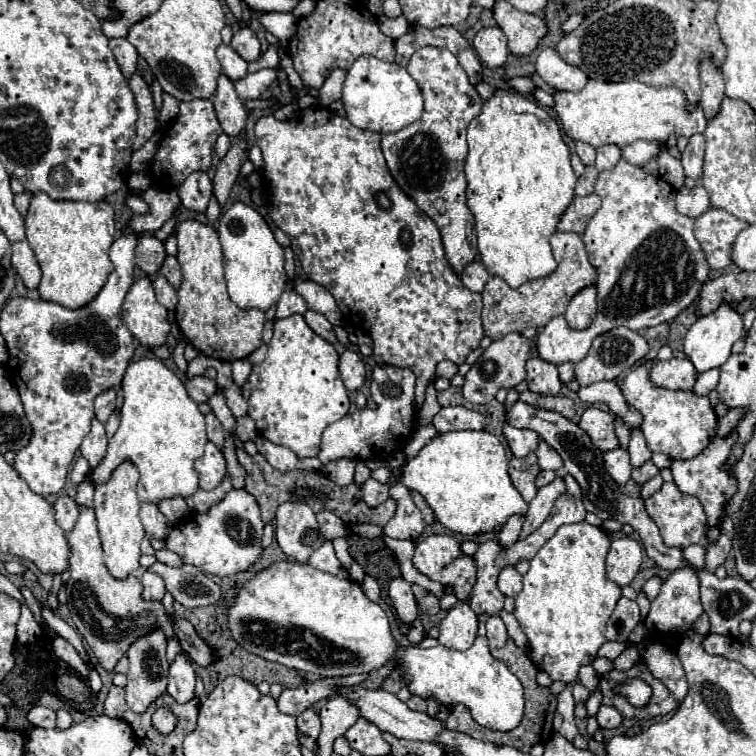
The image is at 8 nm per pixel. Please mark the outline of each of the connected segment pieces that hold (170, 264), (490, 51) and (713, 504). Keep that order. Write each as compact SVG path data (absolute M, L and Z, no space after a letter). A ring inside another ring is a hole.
M167 257L165 259L165 263L161 265L161 275L175 287L175 289L179 289L179 285L181 285L181 271L179 271L179 263L177 263L177 259L175 257Z
M485 27L485 29L481 29L475 35L475 39L473 39L473 47L475 47L479 59L487 67L503 65L507 55L509 55L505 33L499 27Z
M731 431L729 435L725 437L715 437L709 447L705 451L701 451L697 457L693 459L687 459L687 461L673 461L671 463L671 471L673 471L673 481L675 485L691 495L691 497L697 497L705 509L705 515L707 515L707 541L709 543L715 543L715 539L719 537L719 525L721 525L721 519L725 517L725 507L729 505L729 501L733 499L733 495L737 493L737 479L735 479L735 473L733 469L727 467L727 459L731 455L731 449L733 445L737 443L737 433Z

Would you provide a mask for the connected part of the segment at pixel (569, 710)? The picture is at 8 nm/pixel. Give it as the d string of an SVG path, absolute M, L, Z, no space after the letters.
M567 685L561 691L561 695L557 697L559 705L557 705L557 711L555 711L555 717L553 717L553 729L569 741L578 734L578 729L575 727L575 715L573 715L575 699L573 699L571 691L573 691L573 685Z

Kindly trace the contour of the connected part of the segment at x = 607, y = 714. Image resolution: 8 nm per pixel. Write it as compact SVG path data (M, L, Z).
M607 705L599 707L597 723L599 723L601 729L615 729L615 727L621 725L621 721L623 721L623 717L615 707L607 707Z

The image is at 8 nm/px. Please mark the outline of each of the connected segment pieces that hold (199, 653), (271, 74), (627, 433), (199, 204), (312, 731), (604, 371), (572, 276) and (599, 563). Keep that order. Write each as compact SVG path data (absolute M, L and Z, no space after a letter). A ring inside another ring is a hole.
M81 507L79 509L79 519L75 529L67 535L69 545L73 549L73 555L69 559L69 583L67 583L67 595L69 595L69 611L71 619L77 625L79 633L83 639L91 645L91 651L95 653L97 661L107 669L113 671L115 663L125 657L131 639L139 639L143 635L149 635L155 629L161 629L169 639L177 637L181 643L181 653L191 661L197 663L199 667L209 667L217 661L215 651L209 643L205 643L197 631L193 629L191 621L177 617L177 615L167 615L165 607L161 601L145 601L141 597L143 585L135 575L129 575L127 579L115 579L109 575L103 557L101 557L101 541L97 533L97 523L95 523L95 511Z
M261 69L255 73L247 73L243 79L239 79L235 83L235 89L243 101L257 99L257 97L261 97L263 89L267 89L275 79L277 79L277 75L273 69Z
M615 417L615 435L617 435L617 439L619 439L619 447L621 447L621 449L627 449L629 437L631 437L631 429L629 429L619 417Z
M195 171L177 187L177 193L183 207L205 213L211 199L211 179L203 171Z
M311 709L303 711L301 715L297 715L297 731L307 735L307 737L313 737L317 739L319 737L319 731L321 731L321 721L319 721L319 715Z
M615 327L593 339L593 345L591 345L587 357L575 365L575 379L581 387L593 385L603 379L609 379L609 381L617 379L617 377L621 377L621 373L629 371L645 355L647 355L647 341L637 331L631 331L627 327Z
M553 233L551 237L553 255L559 263L557 271L543 279L525 283L519 289L511 289L501 277L491 277L485 285L483 295L483 331L487 337L503 339L507 333L523 331L525 327L545 327L553 317L563 315L569 301L581 289L597 283L597 269L591 265L587 249L577 233Z
M587 521L575 525L563 525L557 533L537 551L531 559L529 571L523 575L523 589L515 597L515 619L527 635L527 657L539 671L545 671L551 681L577 683L579 667L595 661L597 651L607 641L605 623L621 597L619 585L605 577L605 555L609 551L609 535L601 527L593 527Z

